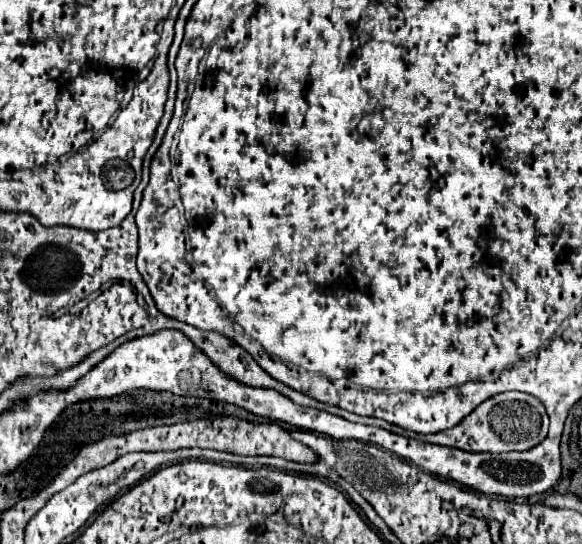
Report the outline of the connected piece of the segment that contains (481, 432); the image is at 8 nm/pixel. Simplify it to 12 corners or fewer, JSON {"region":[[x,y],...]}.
{"region":[[528,393],[486,399],[444,445],[526,451],[548,433],[542,403]]}

